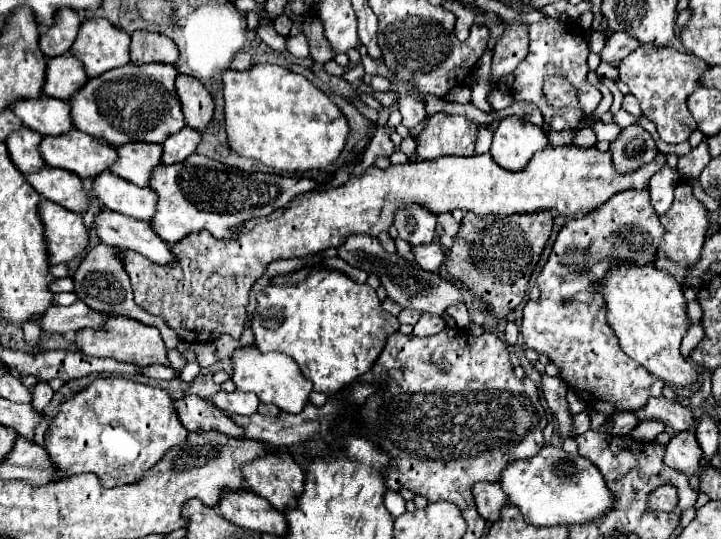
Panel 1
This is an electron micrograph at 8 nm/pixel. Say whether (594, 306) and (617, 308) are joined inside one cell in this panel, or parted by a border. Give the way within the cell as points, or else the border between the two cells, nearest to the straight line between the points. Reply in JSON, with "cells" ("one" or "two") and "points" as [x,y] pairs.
{"cells":"two","points":[[615,269],[612,269],[606,275],[603,286],[601,286],[601,292],[606,302],[608,323],[616,332],[620,347],[622,348]]}

